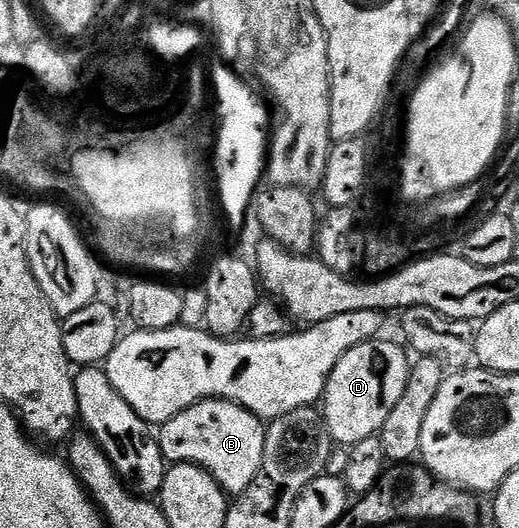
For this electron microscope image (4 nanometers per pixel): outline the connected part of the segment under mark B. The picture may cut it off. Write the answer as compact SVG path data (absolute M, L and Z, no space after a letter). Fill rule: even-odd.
M203 399L200 403L194 403L189 409L177 413L177 417L173 417L168 423L162 424L157 431L159 447L168 464L196 463L199 467L204 467L231 497L242 495L257 477L265 453L266 436L267 427L264 420L227 399Z

